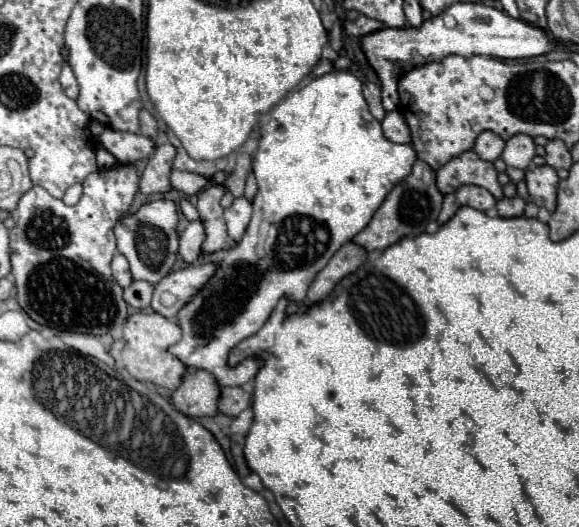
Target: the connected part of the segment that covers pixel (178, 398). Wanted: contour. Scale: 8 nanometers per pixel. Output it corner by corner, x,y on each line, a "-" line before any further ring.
190,370
170,402
178,412
190,418
200,418
218,414
218,398
220,386
216,384
216,378
204,370

